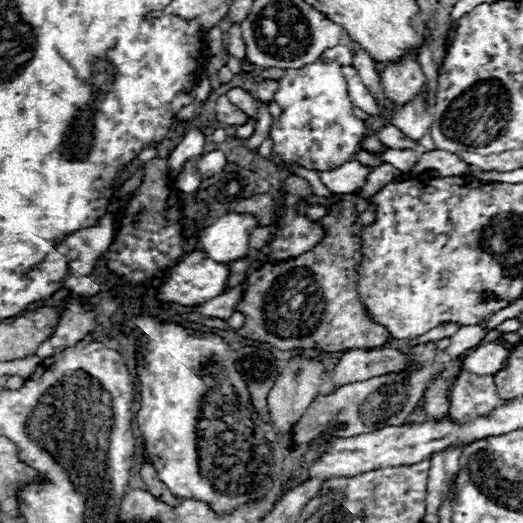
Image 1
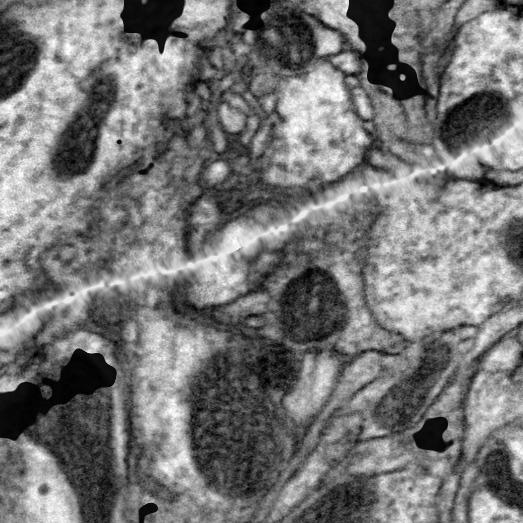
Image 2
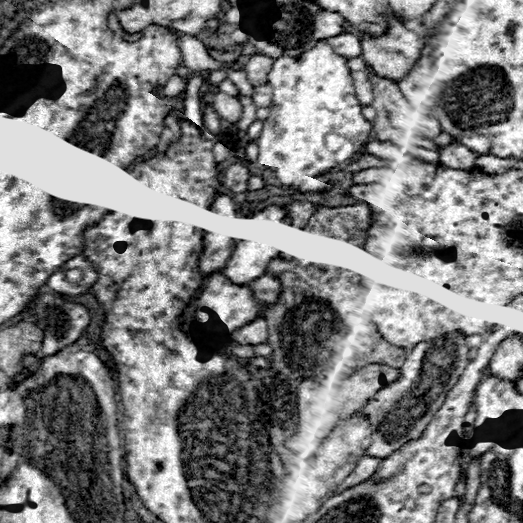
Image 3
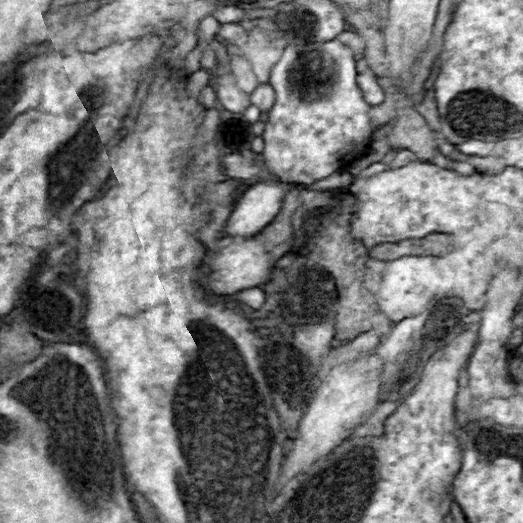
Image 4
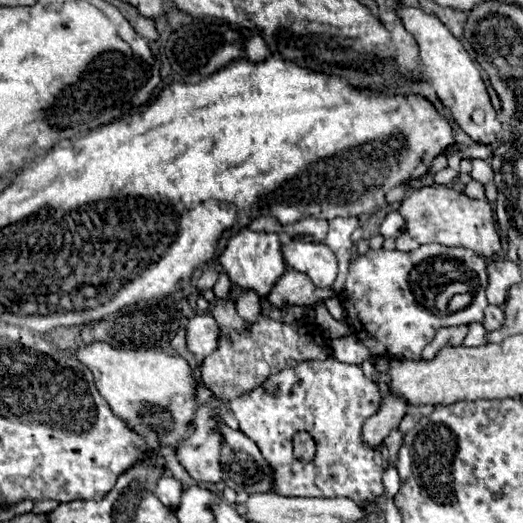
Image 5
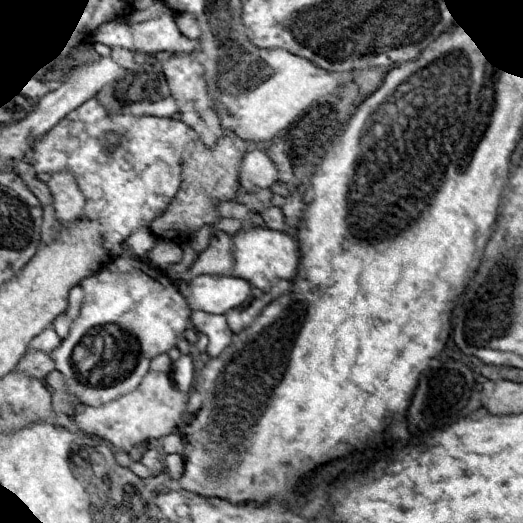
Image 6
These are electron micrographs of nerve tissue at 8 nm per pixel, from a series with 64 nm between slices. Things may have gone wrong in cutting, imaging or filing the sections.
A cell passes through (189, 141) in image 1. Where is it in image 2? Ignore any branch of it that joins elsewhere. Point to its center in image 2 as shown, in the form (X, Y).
(199, 137)

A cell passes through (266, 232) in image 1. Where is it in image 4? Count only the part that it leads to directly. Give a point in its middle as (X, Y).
(339, 295)

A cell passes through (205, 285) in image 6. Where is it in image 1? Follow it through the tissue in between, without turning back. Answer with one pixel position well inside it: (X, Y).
(227, 239)

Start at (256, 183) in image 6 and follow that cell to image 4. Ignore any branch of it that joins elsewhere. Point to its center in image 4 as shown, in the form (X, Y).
(314, 341)

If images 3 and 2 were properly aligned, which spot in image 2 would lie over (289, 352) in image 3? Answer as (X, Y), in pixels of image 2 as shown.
(293, 322)

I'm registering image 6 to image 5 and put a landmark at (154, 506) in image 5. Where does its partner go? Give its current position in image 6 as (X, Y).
(194, 3)

